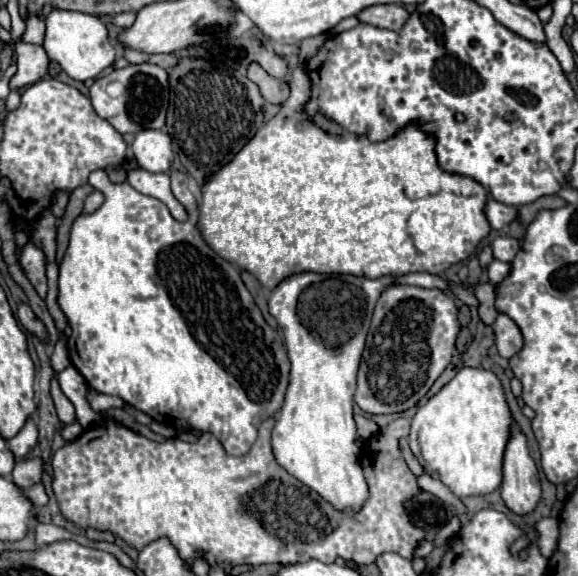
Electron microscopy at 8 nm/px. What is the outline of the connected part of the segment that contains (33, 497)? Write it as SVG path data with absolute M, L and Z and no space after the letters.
M35 484L33 488L23 490L23 494L25 494L25 498L29 498L29 500L31 500L31 504L33 504L33 508L35 508L35 510L47 504L47 494L45 494L43 484Z

